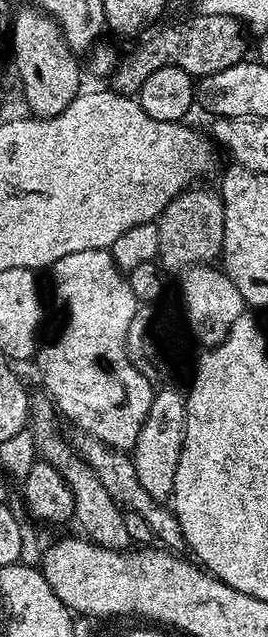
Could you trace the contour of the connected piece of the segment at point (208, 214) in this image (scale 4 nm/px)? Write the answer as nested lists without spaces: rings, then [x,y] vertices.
[[[192,187],[178,193],[165,207],[165,211],[157,219],[161,231],[161,247],[157,258],[164,270],[182,271],[194,265],[206,265],[214,262],[223,252],[225,239],[225,211],[223,199],[218,192],[203,187]]]

